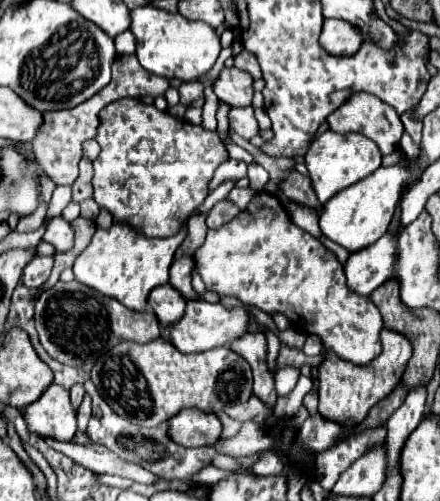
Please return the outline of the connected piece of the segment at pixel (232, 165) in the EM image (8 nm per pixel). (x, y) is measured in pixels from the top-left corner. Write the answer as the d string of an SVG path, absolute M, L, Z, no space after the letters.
M226 160L222 166L218 166L212 182L210 182L210 190L214 190L214 186L220 186L224 180L230 180L230 178L244 178L246 176L246 168L248 164L242 162L242 160Z

